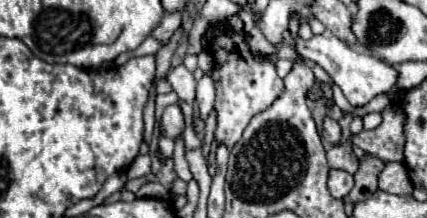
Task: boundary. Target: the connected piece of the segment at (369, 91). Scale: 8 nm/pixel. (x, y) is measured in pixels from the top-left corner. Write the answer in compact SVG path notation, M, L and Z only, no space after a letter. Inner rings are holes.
M285 31L283 33L283 43L289 45L291 49L295 49L301 57L305 57L305 59L317 63L319 67L323 67L329 73L329 77L335 81L335 85L341 87L347 101L355 107L369 103L373 97L377 97L381 93L387 93L399 79L399 71L393 65L373 57L371 53L357 53L345 41L341 41L337 37L313 35L309 41L303 41L301 37L299 39L293 37L291 31Z

